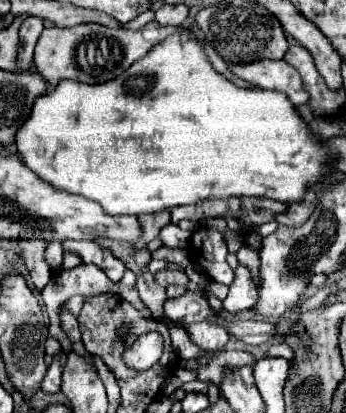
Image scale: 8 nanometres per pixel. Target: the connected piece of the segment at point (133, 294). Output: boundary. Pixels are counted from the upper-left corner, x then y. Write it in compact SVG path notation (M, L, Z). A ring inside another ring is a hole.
M81 263L79 267L75 267L75 269L71 269L71 271L61 271L61 275L59 275L59 277L53 277L53 279L51 279L51 281L49 281L49 283L43 287L43 291L41 291L41 295L43 295L43 301L45 301L45 307L47 307L47 315L49 315L50 320L48 327L49 336L55 337L61 343L63 350L71 351L72 343L65 332L61 329L58 315L59 307L61 307L61 305L63 305L67 299L71 299L73 295L101 295L106 293L118 294L124 297L135 308L142 312L143 315L155 321L150 310L141 301L138 291L135 287L125 287L123 289L119 289L114 282L107 281L105 273L103 273L99 267Z

